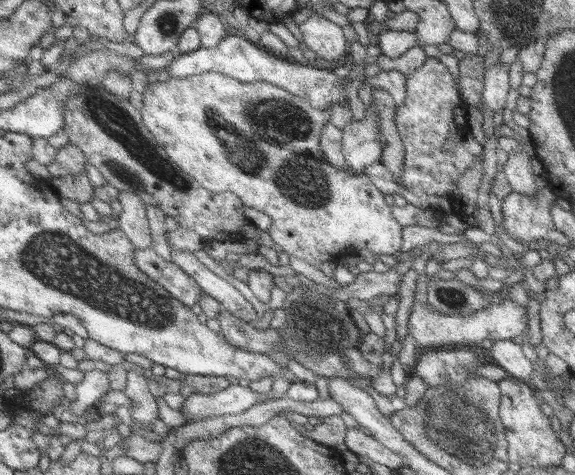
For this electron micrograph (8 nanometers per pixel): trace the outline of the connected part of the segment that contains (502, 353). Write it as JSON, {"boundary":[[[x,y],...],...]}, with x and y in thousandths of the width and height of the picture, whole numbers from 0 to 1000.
{"boundary":[[[868,716],[852,733],[854,762],[873,773],[883,794],[923,808],[930,764],[913,752],[904,724],[892,716]]]}

